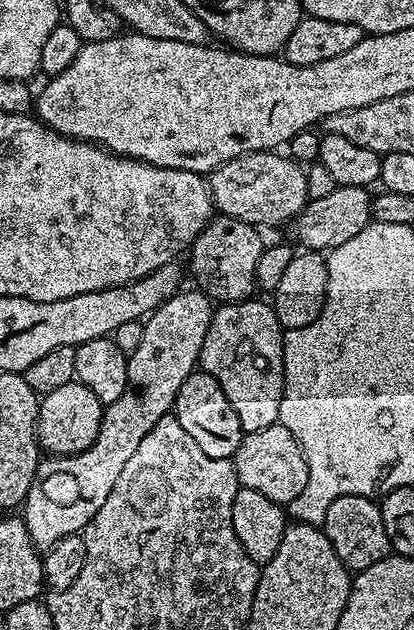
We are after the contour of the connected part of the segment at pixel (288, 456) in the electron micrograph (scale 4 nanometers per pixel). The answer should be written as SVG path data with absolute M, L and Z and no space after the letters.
M280 424L260 428L260 432L243 433L242 443L238 451L234 453L232 461L236 468L239 487L252 488L256 492L260 492L260 496L268 496L268 500L279 504L289 504L292 500L296 500L300 496L300 492L304 492L304 484L308 484L308 460L300 448L296 436L292 436L292 432L288 432L288 428L284 428Z

